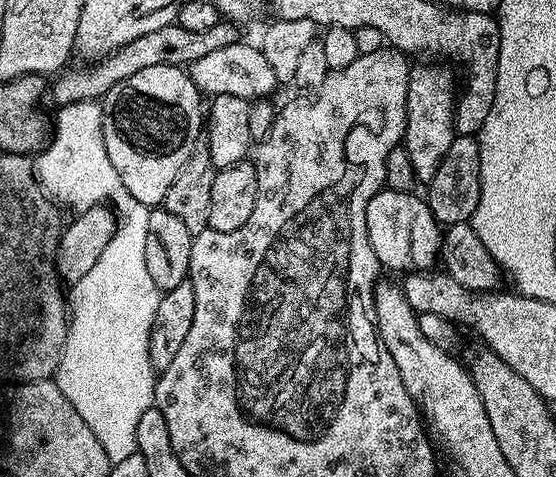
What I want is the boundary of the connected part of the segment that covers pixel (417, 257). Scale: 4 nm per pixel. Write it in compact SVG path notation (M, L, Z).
M382 188L367 204L367 236L375 256L386 271L402 272L433 270L442 257L443 227L435 220L428 201L416 193L395 192Z

